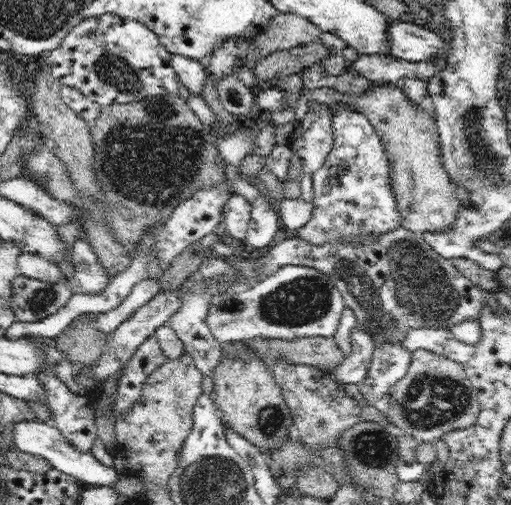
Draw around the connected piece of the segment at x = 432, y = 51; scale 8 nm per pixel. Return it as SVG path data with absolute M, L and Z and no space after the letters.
M410 20L388 24L390 56L410 62L440 60L450 52L450 42L442 40L432 28Z

